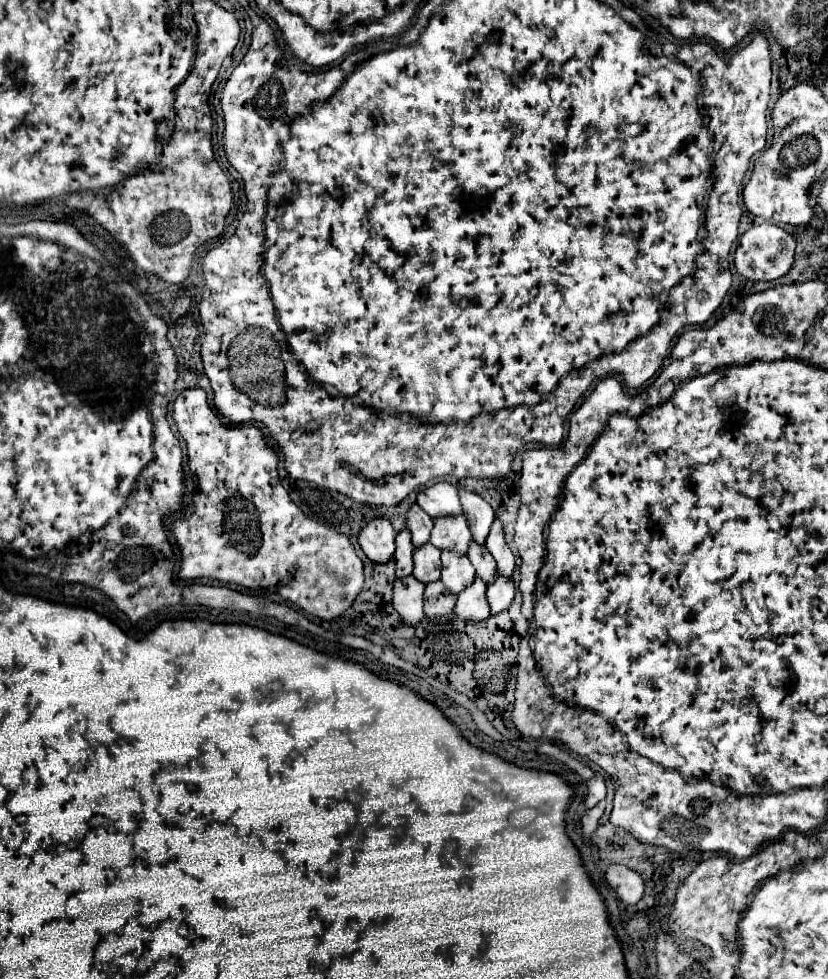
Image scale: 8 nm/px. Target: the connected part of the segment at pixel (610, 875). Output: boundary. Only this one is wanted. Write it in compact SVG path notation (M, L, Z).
M609 865L605 881L609 883L611 889L617 891L619 899L627 905L635 905L645 893L645 883L641 875L625 865Z

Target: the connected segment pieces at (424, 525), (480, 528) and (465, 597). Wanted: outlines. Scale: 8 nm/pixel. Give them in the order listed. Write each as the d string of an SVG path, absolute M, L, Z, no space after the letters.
M413 505L407 511L407 527L411 529L413 535L413 545L423 545L429 541L429 533L433 529L433 519L425 515L425 511L419 505Z
M459 487L459 499L461 499L461 507L463 507L463 515L469 521L469 529L473 533L473 539L477 543L485 543L485 537L489 533L491 523L495 521L495 511L491 509L491 505L475 491L463 489Z
M475 577L471 585L467 585L457 595L455 613L467 621L483 621L489 619L489 603L486 599L487 584L483 579Z

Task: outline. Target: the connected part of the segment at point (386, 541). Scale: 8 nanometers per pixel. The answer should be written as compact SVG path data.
M383 517L367 521L359 531L363 553L375 563L387 563L395 553L395 529Z

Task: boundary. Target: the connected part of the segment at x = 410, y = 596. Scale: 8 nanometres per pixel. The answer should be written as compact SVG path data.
M413 575L395 579L393 607L409 625L419 623L423 617L423 591L425 585L417 581Z

